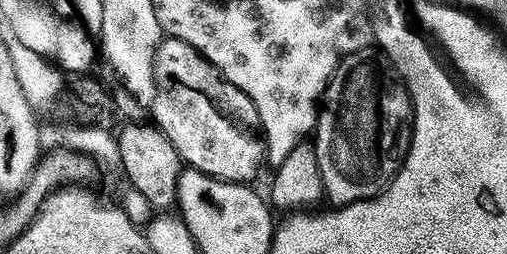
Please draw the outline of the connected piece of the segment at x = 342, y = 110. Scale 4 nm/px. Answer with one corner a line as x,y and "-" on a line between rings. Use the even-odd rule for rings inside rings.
383,56
371,58
368,62
358,62
354,63
356,66
347,75
342,75
343,83
339,87
336,85
326,95
325,105
320,109
319,120
313,131
323,193
326,201
331,201
328,203
336,207
347,206
350,202
364,202
366,198
374,198
380,190
386,188
402,166
411,143
411,93
407,91
407,84
395,69
394,63

